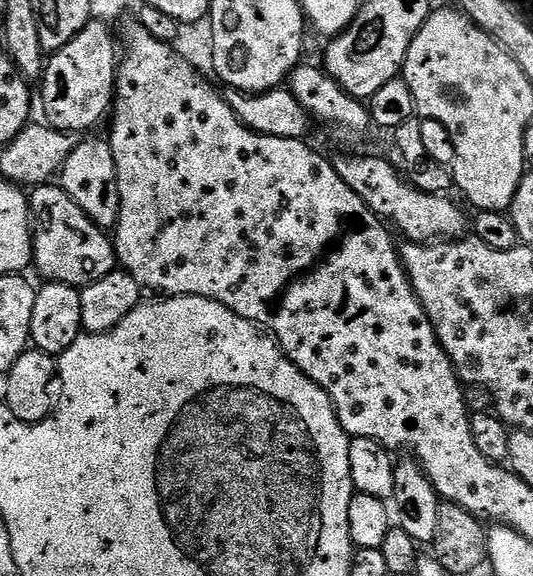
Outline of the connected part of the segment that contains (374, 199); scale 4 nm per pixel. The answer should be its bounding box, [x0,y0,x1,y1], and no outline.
[332,156,468,242]

